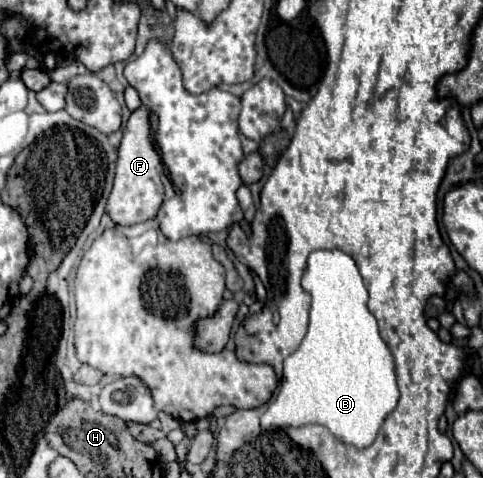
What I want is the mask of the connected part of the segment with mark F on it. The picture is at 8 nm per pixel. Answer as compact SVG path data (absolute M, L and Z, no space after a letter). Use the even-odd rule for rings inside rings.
M139 106L131 112L125 128L123 140L119 146L119 160L115 172L115 184L107 202L107 214L115 224L133 226L153 218L163 202L163 182L161 175L164 167L161 158L151 140L151 126L149 126L149 110Z

